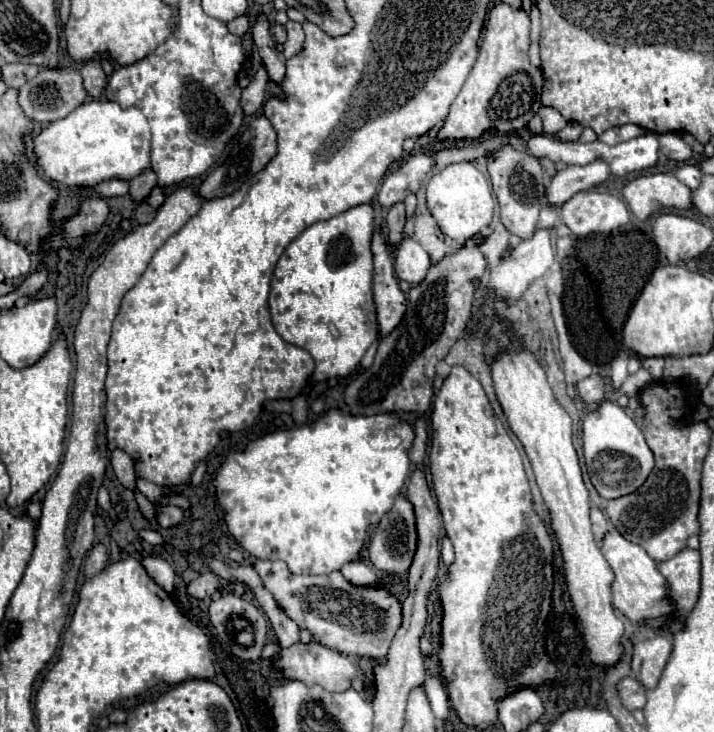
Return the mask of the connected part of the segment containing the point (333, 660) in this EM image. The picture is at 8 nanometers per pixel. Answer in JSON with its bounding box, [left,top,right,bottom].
[278,642,356,692]

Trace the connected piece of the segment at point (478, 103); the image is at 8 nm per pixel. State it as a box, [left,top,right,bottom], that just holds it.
[438,2,542,140]

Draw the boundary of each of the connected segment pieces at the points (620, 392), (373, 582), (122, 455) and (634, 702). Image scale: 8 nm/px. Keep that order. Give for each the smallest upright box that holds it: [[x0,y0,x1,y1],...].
[[608,368,654,402],[340,562,388,588],[110,450,136,488],[618,676,646,712]]

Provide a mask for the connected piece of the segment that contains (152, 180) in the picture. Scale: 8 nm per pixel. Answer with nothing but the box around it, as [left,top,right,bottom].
[130,168,156,200]

